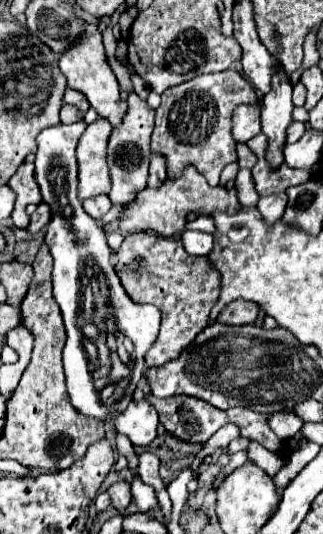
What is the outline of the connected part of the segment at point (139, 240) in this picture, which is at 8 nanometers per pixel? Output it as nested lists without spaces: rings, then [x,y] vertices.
[[[140,231],[140,233],[126,235],[126,239],[122,241],[122,245],[116,253],[114,269],[116,269],[116,275],[120,277],[122,287],[126,289],[130,299],[134,299],[138,303],[154,303],[162,311],[160,335],[158,335],[156,343],[150,347],[150,351],[146,353],[146,367],[166,365],[168,361],[176,359],[176,355],[180,355],[194,341],[194,337],[208,325],[208,315],[210,315],[212,307],[218,303],[218,295],[220,295],[220,289],[222,289],[220,287],[220,273],[210,263],[208,257],[188,255],[184,251],[184,245],[182,245],[180,237],[166,239],[166,237],[150,233],[150,231]]]

